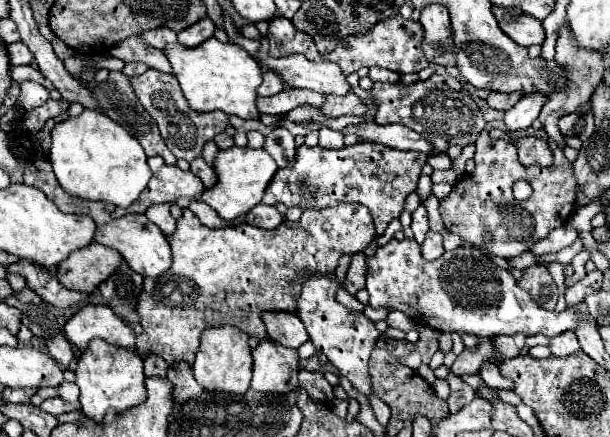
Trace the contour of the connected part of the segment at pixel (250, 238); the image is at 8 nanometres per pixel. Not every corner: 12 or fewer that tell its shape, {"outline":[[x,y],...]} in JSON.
{"outline":[[367,207],[265,231],[183,209],[143,281],[137,351],[193,365],[207,327],[255,349],[267,311],[375,239]]}

